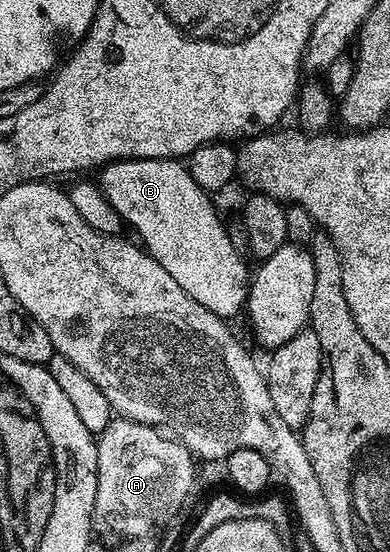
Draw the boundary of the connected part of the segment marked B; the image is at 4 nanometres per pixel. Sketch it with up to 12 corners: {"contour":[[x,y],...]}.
{"contour":[[181,159],[96,183],[184,294],[223,318],[251,269]]}

